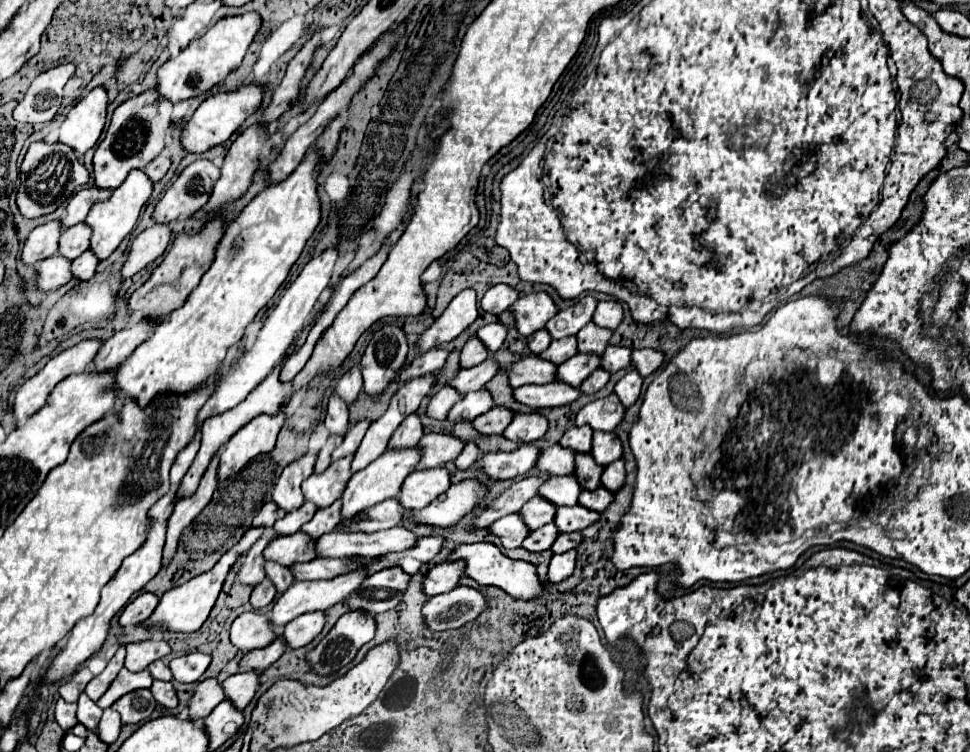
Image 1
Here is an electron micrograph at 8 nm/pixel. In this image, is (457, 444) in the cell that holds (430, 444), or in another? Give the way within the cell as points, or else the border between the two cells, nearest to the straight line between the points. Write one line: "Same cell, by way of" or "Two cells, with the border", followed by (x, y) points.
Same cell, by way of (443, 442)

